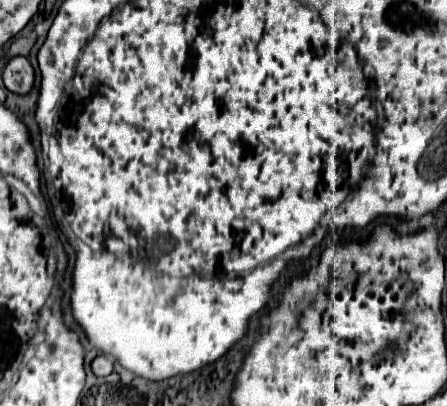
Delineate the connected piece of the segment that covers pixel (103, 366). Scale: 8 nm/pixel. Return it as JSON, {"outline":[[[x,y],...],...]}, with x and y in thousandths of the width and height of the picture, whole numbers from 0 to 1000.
{"outline":[[[217,877],[217,882],[208,887],[204,906],[208,906],[208,916],[213,916],[217,926],[239,926],[239,921],[253,916],[253,892],[248,892],[244,882],[235,882],[235,877]]]}

